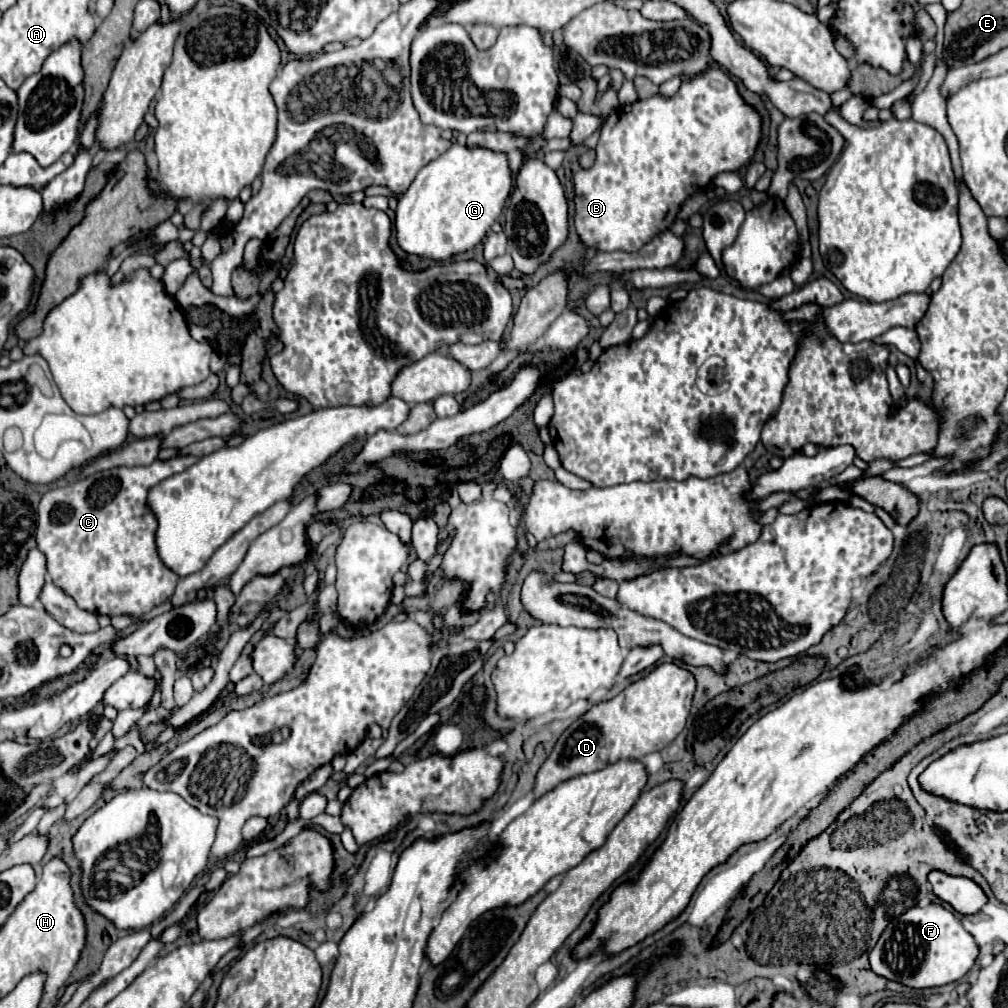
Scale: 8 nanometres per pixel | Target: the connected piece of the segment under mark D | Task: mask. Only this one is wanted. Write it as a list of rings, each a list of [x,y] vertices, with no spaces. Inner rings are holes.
[[[663,662],[645,678],[635,680],[623,692],[607,702],[595,704],[577,718],[557,740],[553,752],[541,766],[535,782],[535,796],[543,796],[563,780],[595,772],[621,758],[643,758],[649,752],[665,748],[685,728],[695,694],[695,678],[689,670]]]

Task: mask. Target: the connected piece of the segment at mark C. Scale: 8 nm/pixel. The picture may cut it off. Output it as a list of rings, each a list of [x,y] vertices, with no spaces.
[[[175,456],[171,460],[155,460],[151,466],[135,468],[111,468],[95,472],[87,478],[81,478],[69,486],[51,488],[43,494],[39,502],[39,520],[37,520],[37,548],[47,558],[47,574],[51,580],[67,592],[79,608],[93,614],[121,616],[127,614],[133,618],[133,624],[139,624],[139,616],[147,614],[155,606],[171,600],[171,594],[177,586],[177,574],[163,566],[155,548],[155,516],[147,510],[149,488],[169,478],[171,474],[183,472],[185,468],[199,462],[197,456]]]

